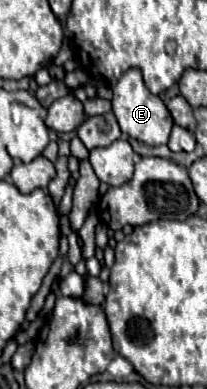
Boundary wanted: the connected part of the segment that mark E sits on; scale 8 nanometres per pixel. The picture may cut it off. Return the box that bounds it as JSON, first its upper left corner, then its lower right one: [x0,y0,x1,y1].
[113,69,173,145]

